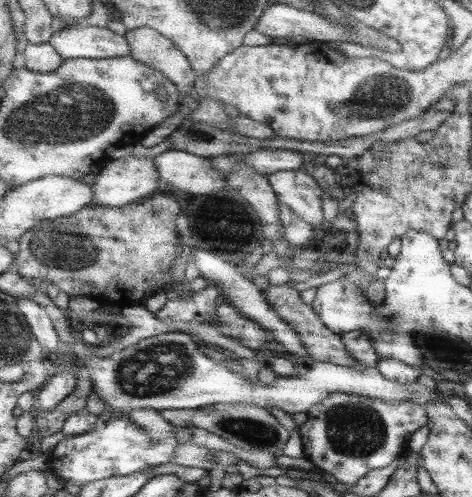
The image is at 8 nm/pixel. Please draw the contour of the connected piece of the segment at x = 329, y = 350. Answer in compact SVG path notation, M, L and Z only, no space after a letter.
M268 283L267 289L261 289L260 293L267 299L268 305L273 307L279 318L296 332L301 346L308 356L311 357L311 360L314 360L313 362L327 362L337 366L357 368L356 362L347 354L340 335L332 333L326 326L323 326L323 323L317 318L310 305L303 304L299 300L298 291L287 287L286 283L281 285Z

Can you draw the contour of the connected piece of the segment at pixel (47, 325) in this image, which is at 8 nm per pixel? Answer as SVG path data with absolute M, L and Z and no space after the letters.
M16 298L16 306L26 316L31 334L41 349L51 351L60 344L50 317L39 304L28 298Z

